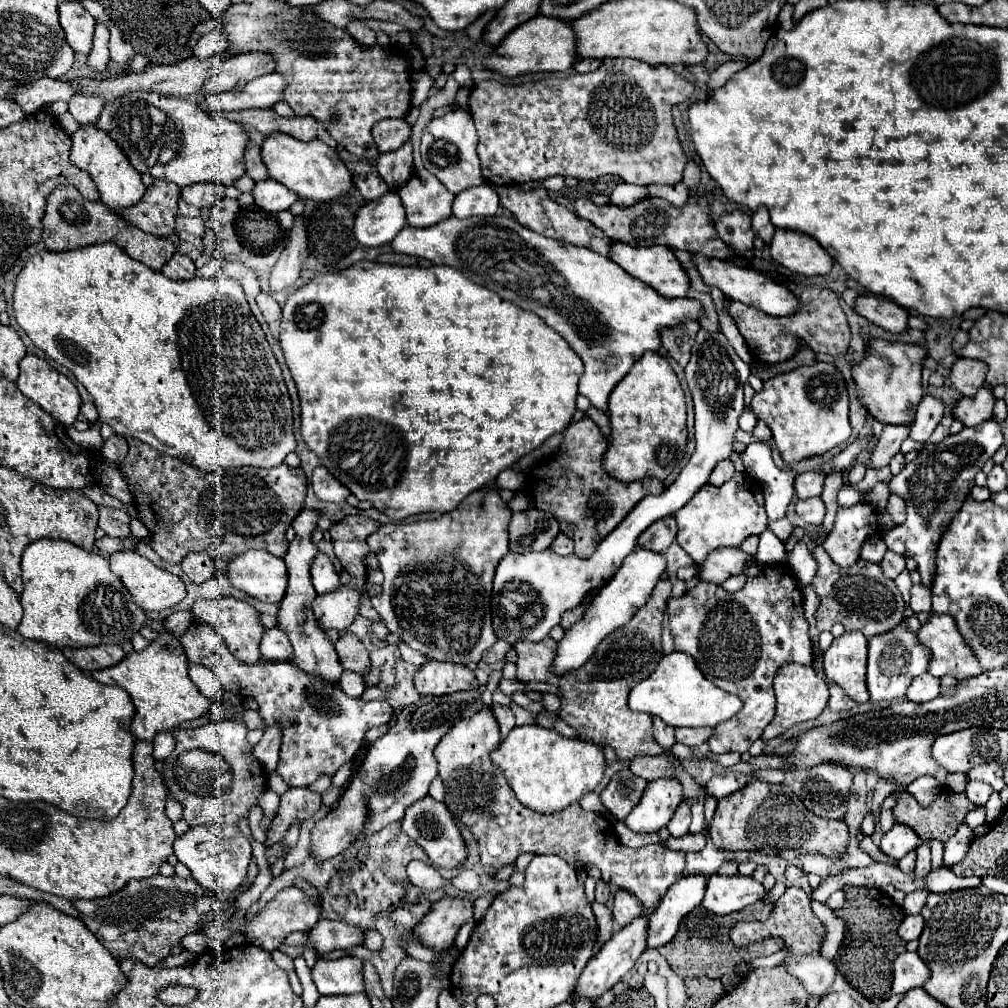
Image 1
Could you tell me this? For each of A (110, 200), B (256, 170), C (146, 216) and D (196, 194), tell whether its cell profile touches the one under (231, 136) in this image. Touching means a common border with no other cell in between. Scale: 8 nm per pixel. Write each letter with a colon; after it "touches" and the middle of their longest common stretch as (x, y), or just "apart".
A: touches (119, 148)
B: touches (243, 156)
C: touches (168, 181)
D: touches (204, 182)

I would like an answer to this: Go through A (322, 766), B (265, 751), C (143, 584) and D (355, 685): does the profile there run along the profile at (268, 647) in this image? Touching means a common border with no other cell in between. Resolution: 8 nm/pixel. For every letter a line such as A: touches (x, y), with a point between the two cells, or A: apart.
A: touches (275, 661)
B: apart
C: apart
D: apart

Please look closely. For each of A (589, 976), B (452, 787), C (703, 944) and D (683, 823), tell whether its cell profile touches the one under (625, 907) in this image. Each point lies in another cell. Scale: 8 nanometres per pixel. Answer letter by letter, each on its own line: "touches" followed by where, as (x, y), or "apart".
A: touches (632, 920)
B: touches (635, 895)
C: apart
D: apart

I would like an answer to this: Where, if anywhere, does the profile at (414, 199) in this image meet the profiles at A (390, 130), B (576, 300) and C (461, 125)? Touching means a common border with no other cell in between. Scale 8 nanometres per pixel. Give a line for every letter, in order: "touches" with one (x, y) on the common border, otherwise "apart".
A: apart
B: touches (429, 225)
C: touches (440, 180)

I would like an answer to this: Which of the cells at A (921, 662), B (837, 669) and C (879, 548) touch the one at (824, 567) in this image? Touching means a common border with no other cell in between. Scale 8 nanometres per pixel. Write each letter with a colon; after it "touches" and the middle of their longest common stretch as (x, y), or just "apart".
A: touches (887, 630)
B: touches (859, 631)
C: touches (869, 561)

